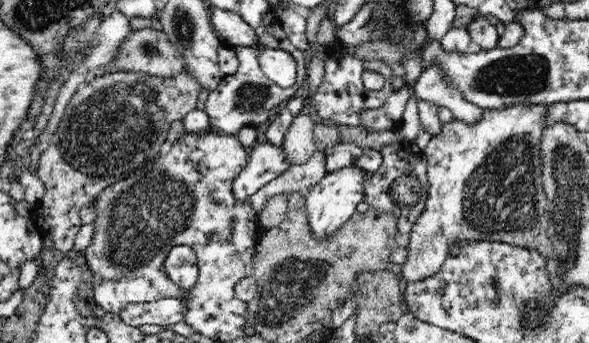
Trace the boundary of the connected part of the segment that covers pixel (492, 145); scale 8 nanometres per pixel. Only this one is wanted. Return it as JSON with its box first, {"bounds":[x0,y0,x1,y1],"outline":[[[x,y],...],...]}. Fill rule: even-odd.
{"bounds":[401,105,553,283],"outline":[[[519,105],[505,108],[504,111],[485,111],[482,110],[482,118],[476,124],[465,124],[454,118],[452,122],[444,124],[440,134],[432,137],[426,149],[423,151],[425,160],[427,161],[428,176],[428,195],[425,202],[424,210],[420,213],[414,227],[411,229],[409,237],[408,258],[402,264],[401,278],[404,283],[416,282],[428,278],[433,273],[440,270],[444,264],[445,257],[448,256],[448,248],[456,241],[504,241],[506,244],[513,244],[517,247],[526,247],[529,250],[540,252],[545,257],[553,256],[553,244],[548,240],[548,229],[550,222],[550,214],[547,209],[547,196],[543,189],[543,178],[541,177],[541,144],[540,138],[544,130],[548,128],[545,119],[548,113],[548,106],[530,106]]]}

